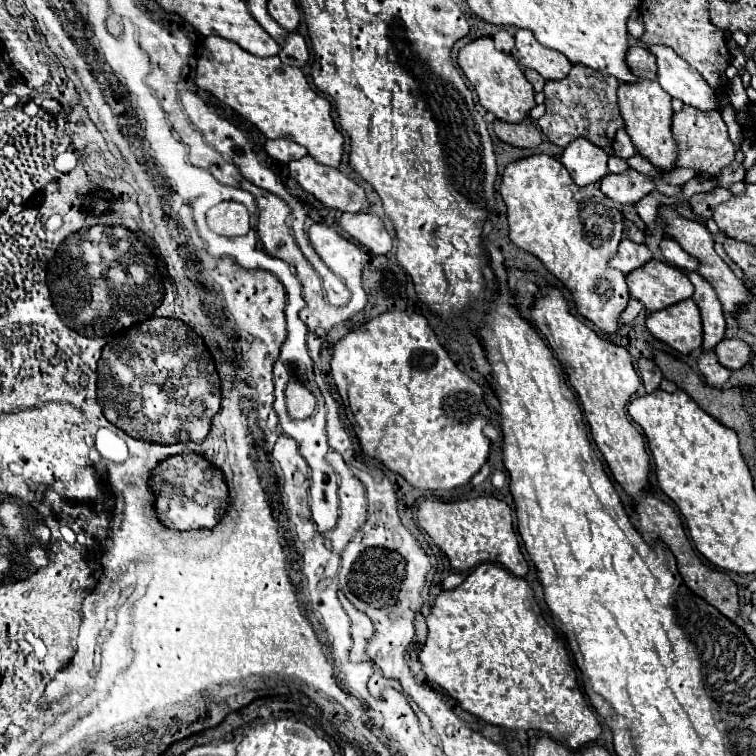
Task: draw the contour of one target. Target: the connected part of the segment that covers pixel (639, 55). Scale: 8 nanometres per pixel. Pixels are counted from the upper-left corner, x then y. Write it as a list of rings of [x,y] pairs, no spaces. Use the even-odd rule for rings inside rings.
[[[631,47],[627,53],[627,65],[631,67],[631,73],[639,79],[655,81],[657,77],[657,65],[655,65],[655,55],[649,53],[649,49],[643,47]]]

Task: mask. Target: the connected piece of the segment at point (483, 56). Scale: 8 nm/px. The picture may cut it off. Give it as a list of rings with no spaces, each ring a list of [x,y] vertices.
[[[481,37],[481,39],[475,39],[469,45],[465,45],[459,51],[459,67],[461,67],[463,75],[467,77],[467,81],[473,85],[473,89],[477,91],[481,107],[485,111],[493,113],[501,121],[519,123],[537,105],[533,99],[535,91],[533,91],[531,83],[525,79],[519,63],[511,55],[497,51],[491,37]]]

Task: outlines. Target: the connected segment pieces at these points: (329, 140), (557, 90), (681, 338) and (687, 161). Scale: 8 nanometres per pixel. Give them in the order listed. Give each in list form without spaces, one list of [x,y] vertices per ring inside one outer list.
[[[217,35],[205,37],[205,51],[197,61],[195,85],[209,91],[221,103],[235,109],[251,121],[269,139],[293,139],[303,145],[309,155],[327,167],[339,167],[343,155],[343,135],[335,129],[331,117],[331,103],[315,93],[305,75],[275,57],[255,57],[243,51],[237,43]]]
[[[573,65],[571,73],[561,81],[547,81],[545,85],[545,107],[547,113],[537,121],[539,129],[547,135],[547,139],[559,147],[567,147],[573,139],[583,137],[603,149],[605,153],[613,153],[615,133],[623,129],[623,117],[617,109],[617,79],[603,77],[599,71]]]
[[[685,299],[651,313],[647,317],[647,329],[655,339],[683,355],[701,349],[701,317],[693,299]]]
[[[683,105],[683,109],[673,115],[673,137],[679,147],[677,167],[691,167],[697,171],[697,175],[717,177],[721,169],[735,159],[735,147],[729,141],[727,125],[723,123],[719,111],[699,113],[699,109]]]

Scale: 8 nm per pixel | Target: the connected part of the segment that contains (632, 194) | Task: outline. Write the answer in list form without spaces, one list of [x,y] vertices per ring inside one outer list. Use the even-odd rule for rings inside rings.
[[[629,169],[619,175],[605,175],[599,187],[609,199],[617,203],[637,203],[641,197],[645,197],[649,191],[655,189],[653,181],[635,169]]]

